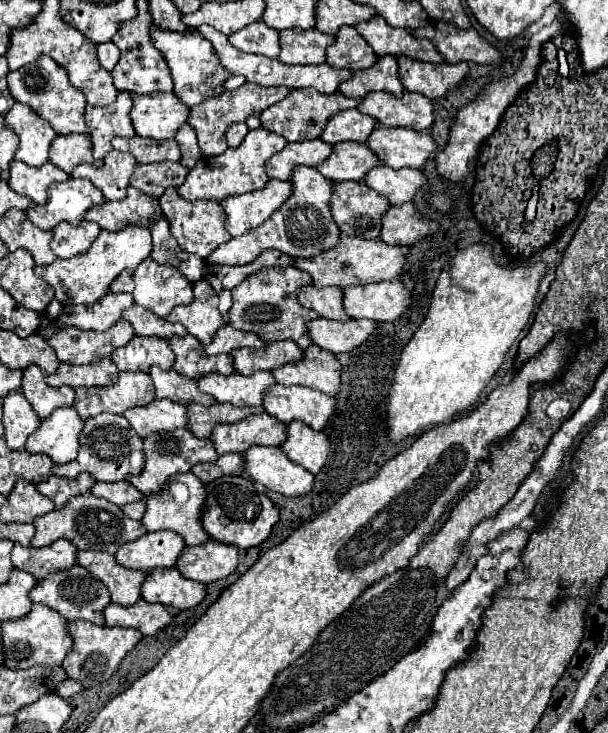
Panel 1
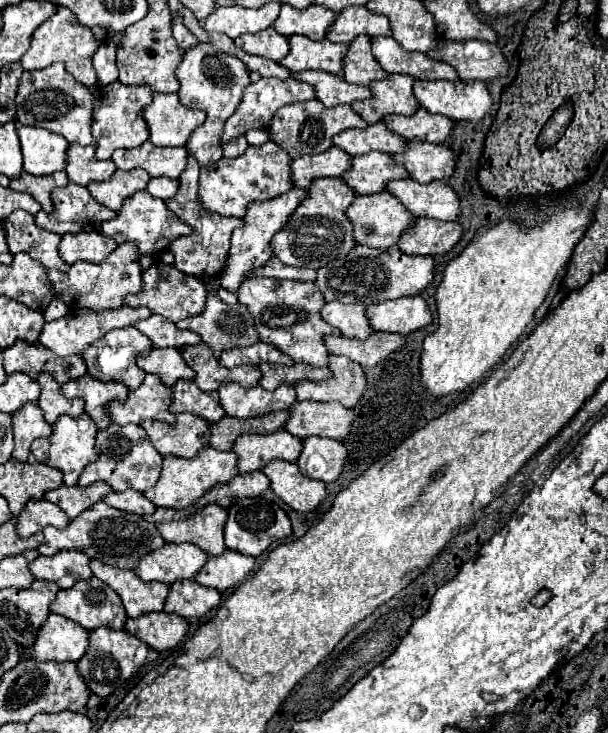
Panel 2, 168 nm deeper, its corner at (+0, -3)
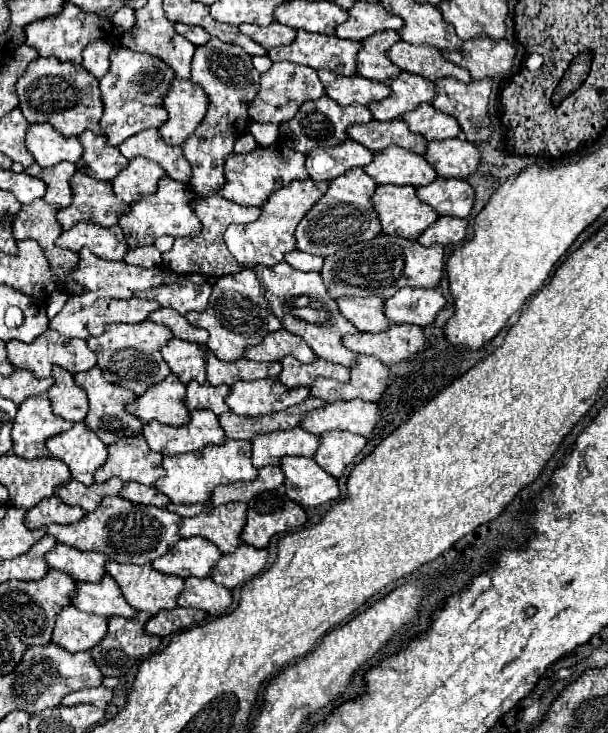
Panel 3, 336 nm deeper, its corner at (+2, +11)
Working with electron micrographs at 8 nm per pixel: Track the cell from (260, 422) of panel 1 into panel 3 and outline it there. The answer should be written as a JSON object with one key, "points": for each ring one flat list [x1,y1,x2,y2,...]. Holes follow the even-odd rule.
{"points":[[302,428,280,430,272,434,260,434,252,440,252,464,262,466,280,466,284,456,306,456,312,458,320,446,320,436,314,436]]}

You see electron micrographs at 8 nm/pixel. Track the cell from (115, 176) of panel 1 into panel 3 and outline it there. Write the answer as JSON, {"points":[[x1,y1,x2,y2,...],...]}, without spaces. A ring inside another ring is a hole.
{"points":[[138,156,130,160,130,166,124,168,112,180,112,188,120,200,132,204,144,196,154,194,158,180,164,176,166,176,166,170,162,170,156,162]]}

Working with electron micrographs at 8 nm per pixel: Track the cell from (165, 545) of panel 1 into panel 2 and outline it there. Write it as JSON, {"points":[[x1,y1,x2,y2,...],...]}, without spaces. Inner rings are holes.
{"points":[[164,544,156,552,140,558,140,564,134,568,136,576,142,580,156,580,172,584,176,580,190,580,204,566,208,556,192,544]]}

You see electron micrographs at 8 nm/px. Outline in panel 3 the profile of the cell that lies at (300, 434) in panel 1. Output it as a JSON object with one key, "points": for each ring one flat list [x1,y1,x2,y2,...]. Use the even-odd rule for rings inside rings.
{"points":[[332,430,320,436,322,444,314,460,334,478,340,478,344,468,366,448,368,440,360,434,350,434,342,430]]}

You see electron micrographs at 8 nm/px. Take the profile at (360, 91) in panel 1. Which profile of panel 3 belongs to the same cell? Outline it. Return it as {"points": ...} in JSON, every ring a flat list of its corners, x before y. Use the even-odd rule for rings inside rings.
{"points":[[402,72,398,78,390,80,388,84,394,94,370,106,372,116,380,122,402,118,402,114,414,110,420,104,430,104,436,98,434,82,422,76,414,76,410,72]]}

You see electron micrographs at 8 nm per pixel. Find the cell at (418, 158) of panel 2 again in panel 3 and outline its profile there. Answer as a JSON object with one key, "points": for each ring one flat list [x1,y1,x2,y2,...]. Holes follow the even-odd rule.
{"points":[[458,138,428,142,428,152,424,156,442,178,464,180,474,174,480,164,480,150,474,144]]}

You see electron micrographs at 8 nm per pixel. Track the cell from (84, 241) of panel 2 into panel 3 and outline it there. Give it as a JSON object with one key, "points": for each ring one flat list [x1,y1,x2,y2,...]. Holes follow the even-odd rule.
{"points":[[78,224,62,232,56,244,74,252,80,252,86,246,92,250,92,254,104,260,124,260,128,252,128,244,120,226,102,228,94,224]]}

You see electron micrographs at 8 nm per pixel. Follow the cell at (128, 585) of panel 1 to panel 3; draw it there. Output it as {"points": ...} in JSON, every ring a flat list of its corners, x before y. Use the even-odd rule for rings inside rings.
{"points":[[108,562,106,572,118,582,124,598,136,610,158,614,160,610,172,610,178,606,178,594,184,580,178,576,158,574,152,564,118,564]]}

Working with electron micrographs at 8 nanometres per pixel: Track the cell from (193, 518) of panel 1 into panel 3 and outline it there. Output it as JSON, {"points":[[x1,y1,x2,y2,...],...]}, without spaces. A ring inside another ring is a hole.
{"points":[[236,502,228,506,218,506,212,514,198,514,194,518,184,518,180,524,182,538,202,536,216,544,222,554,232,554,240,544,240,532,246,522,248,504]]}

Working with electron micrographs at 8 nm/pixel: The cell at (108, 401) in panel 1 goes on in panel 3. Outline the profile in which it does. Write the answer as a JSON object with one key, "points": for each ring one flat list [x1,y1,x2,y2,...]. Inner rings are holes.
{"points":[[170,374,164,382,148,388,146,394,136,398,138,402,128,406,128,412,140,420,156,420,160,424,184,426,190,422,190,412,184,404,186,386,178,380,176,374]]}

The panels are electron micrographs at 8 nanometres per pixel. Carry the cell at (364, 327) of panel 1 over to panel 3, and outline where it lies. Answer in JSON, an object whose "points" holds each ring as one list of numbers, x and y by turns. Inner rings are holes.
{"points":[[392,324,388,330,378,334,364,332,356,336,346,336,344,346,358,354,380,358,386,366,392,366,424,350,426,340,420,326]]}

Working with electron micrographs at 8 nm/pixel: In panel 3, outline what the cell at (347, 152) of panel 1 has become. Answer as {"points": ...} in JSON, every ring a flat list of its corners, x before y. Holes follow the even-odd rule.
{"points":[[390,146,378,152,372,164,364,166,364,172,370,174,378,184,394,186,426,186,438,178,436,170,428,166,424,156,408,152,398,146]]}

